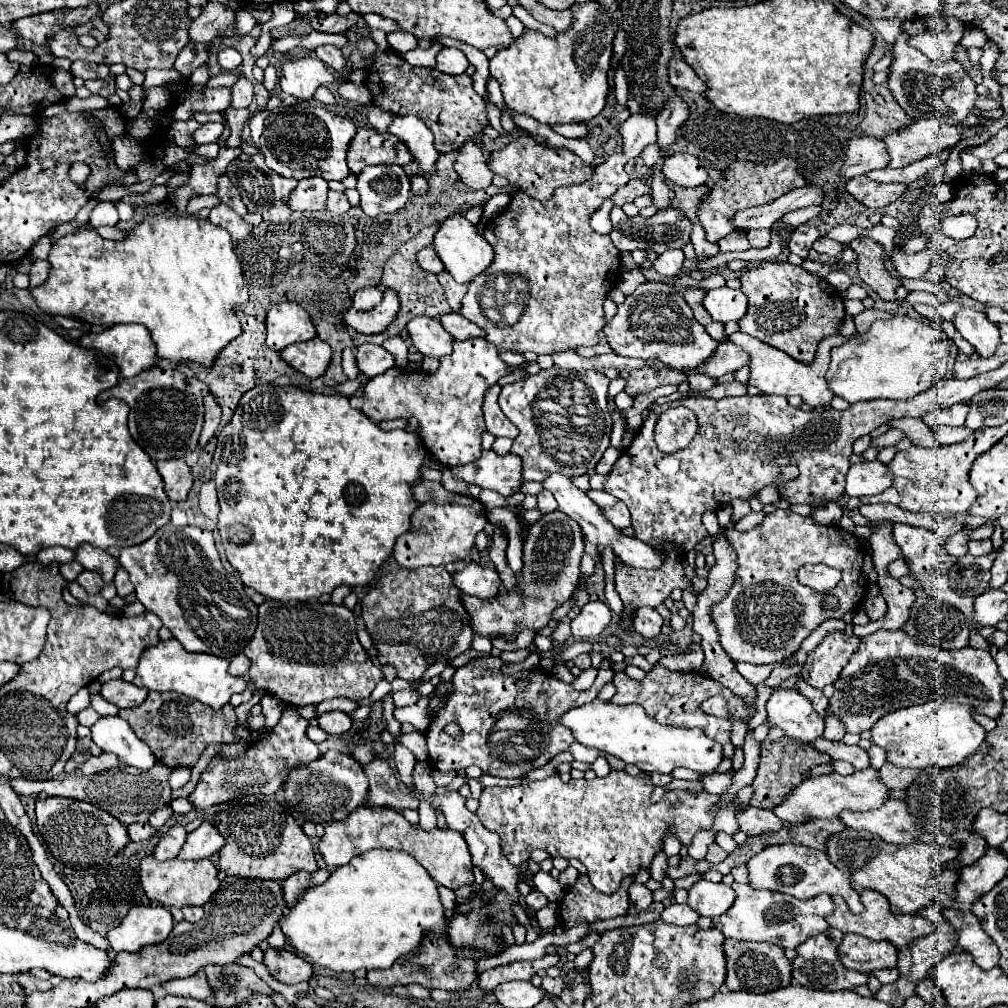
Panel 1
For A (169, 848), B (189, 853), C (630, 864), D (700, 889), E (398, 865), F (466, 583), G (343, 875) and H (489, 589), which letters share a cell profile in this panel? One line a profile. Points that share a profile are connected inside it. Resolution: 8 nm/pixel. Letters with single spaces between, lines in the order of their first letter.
A
B
C
D
E G
F H

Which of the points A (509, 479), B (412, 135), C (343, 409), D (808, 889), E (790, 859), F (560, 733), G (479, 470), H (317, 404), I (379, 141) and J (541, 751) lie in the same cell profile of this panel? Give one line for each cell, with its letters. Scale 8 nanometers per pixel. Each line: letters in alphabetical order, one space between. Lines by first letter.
A G
B
C H
D E
F J
I

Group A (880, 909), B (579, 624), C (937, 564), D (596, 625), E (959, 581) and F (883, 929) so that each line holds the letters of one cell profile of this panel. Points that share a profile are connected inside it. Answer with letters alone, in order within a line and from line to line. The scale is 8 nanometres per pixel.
A F
B D
C
E

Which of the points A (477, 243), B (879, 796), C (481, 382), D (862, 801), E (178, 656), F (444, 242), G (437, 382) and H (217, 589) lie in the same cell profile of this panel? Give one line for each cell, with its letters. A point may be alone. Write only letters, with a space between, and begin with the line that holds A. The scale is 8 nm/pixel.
A F
B D
C G
E
H

